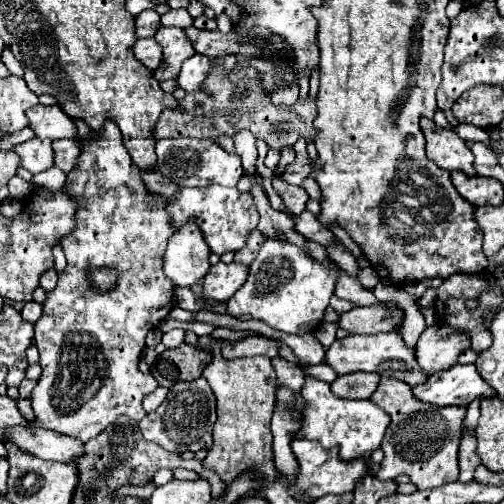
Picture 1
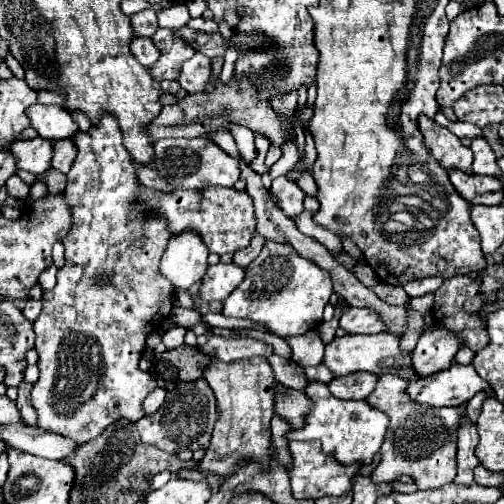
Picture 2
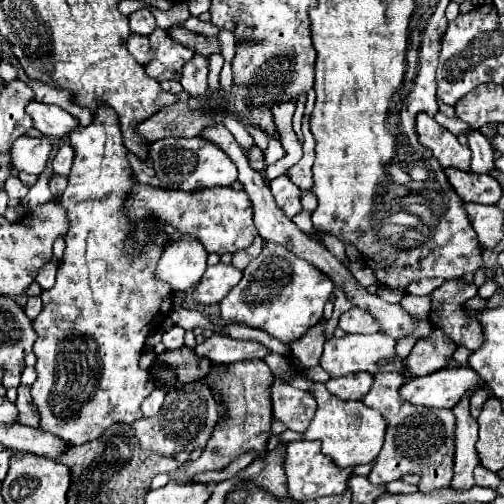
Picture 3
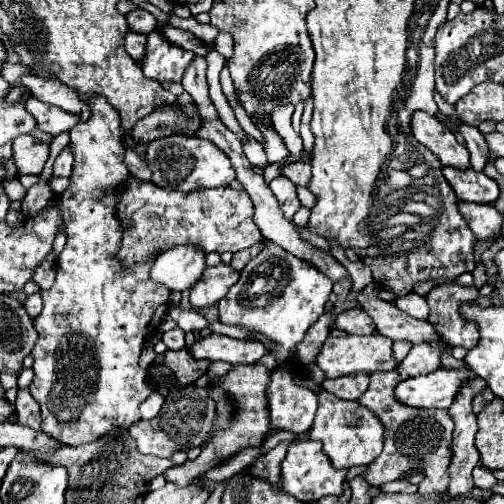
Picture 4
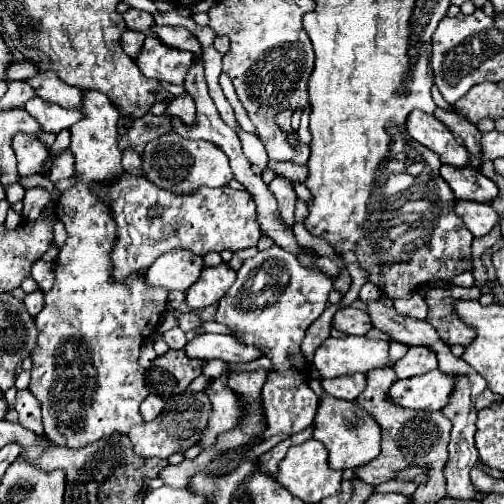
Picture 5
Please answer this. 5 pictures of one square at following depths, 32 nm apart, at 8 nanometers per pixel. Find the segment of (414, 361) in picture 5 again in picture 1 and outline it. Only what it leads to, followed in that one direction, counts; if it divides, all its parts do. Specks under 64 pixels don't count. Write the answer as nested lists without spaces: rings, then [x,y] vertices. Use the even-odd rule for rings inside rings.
[[[444,324],[428,326],[416,344],[416,362],[428,374],[442,372],[458,362],[458,354],[470,348],[468,336]]]

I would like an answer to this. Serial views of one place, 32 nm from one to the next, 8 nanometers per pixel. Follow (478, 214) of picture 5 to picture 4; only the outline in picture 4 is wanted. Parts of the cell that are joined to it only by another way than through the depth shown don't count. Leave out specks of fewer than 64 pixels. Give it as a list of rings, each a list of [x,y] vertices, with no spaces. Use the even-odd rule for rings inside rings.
[[[460,202],[458,208],[460,208],[460,214],[464,216],[464,220],[468,222],[468,228],[472,228],[472,232],[478,240],[492,238],[500,232],[502,214],[492,204]]]

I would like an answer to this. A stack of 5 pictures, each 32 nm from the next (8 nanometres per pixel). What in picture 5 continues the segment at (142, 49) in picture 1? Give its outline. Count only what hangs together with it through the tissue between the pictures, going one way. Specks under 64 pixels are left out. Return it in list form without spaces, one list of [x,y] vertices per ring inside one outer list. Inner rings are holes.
[[[126,28],[126,30],[122,32],[122,36],[120,36],[120,46],[122,46],[122,50],[124,50],[130,58],[134,58],[134,56],[138,54],[142,42],[144,42],[144,32],[132,32],[132,30]]]

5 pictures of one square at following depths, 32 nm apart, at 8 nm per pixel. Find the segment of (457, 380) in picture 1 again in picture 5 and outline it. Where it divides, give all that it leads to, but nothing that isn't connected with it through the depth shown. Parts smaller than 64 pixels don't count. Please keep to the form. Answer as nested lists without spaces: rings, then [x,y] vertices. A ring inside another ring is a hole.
[[[432,370],[408,380],[398,380],[388,390],[392,404],[408,410],[440,410],[448,404],[452,392],[452,376]]]

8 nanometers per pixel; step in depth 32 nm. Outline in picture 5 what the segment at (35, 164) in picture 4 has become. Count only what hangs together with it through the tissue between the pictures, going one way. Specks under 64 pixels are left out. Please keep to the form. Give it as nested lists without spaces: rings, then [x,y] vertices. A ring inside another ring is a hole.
[[[18,132],[14,136],[12,148],[16,152],[16,160],[18,160],[18,172],[20,176],[30,176],[30,174],[38,174],[42,162],[48,156],[46,146],[38,140],[38,136],[32,134],[24,134]]]

